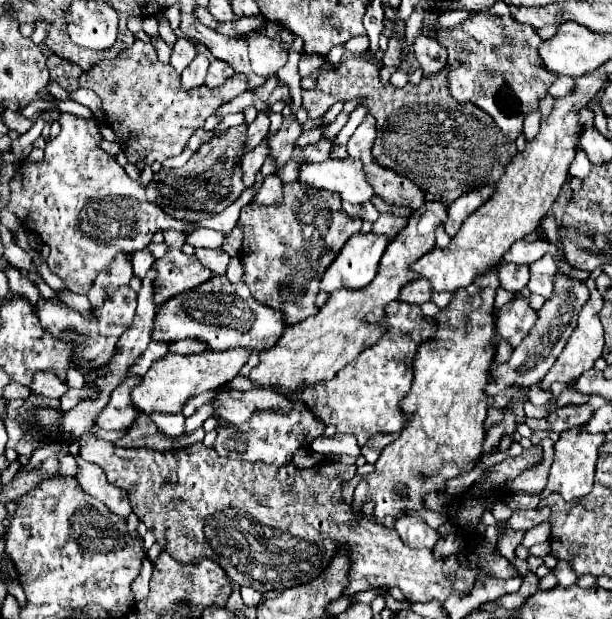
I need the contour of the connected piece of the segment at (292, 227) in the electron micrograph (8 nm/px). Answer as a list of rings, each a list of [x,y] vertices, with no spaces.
[[[299,181],[283,185],[283,201],[261,205],[251,201],[241,209],[239,223],[243,229],[241,265],[243,281],[257,303],[283,311],[287,325],[295,325],[319,311],[315,297],[323,271],[335,261],[343,243],[361,229],[359,217],[349,217],[341,207],[341,197],[329,191],[301,187]]]

